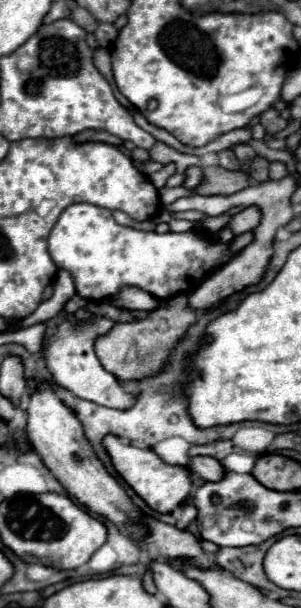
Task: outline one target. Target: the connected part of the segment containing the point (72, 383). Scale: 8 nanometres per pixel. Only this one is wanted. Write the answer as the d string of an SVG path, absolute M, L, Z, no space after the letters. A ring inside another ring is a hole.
M70 315L62 323L58 323L56 331L46 339L44 361L46 361L48 371L52 373L54 383L72 391L76 397L88 399L88 401L104 405L104 407L128 409L128 405L132 405L132 393L124 391L124 387L116 381L116 377L100 365L100 361L94 353L96 339L106 335L112 327L114 327L114 321L108 317L90 315L88 319L78 321L78 319L74 319L74 315Z

